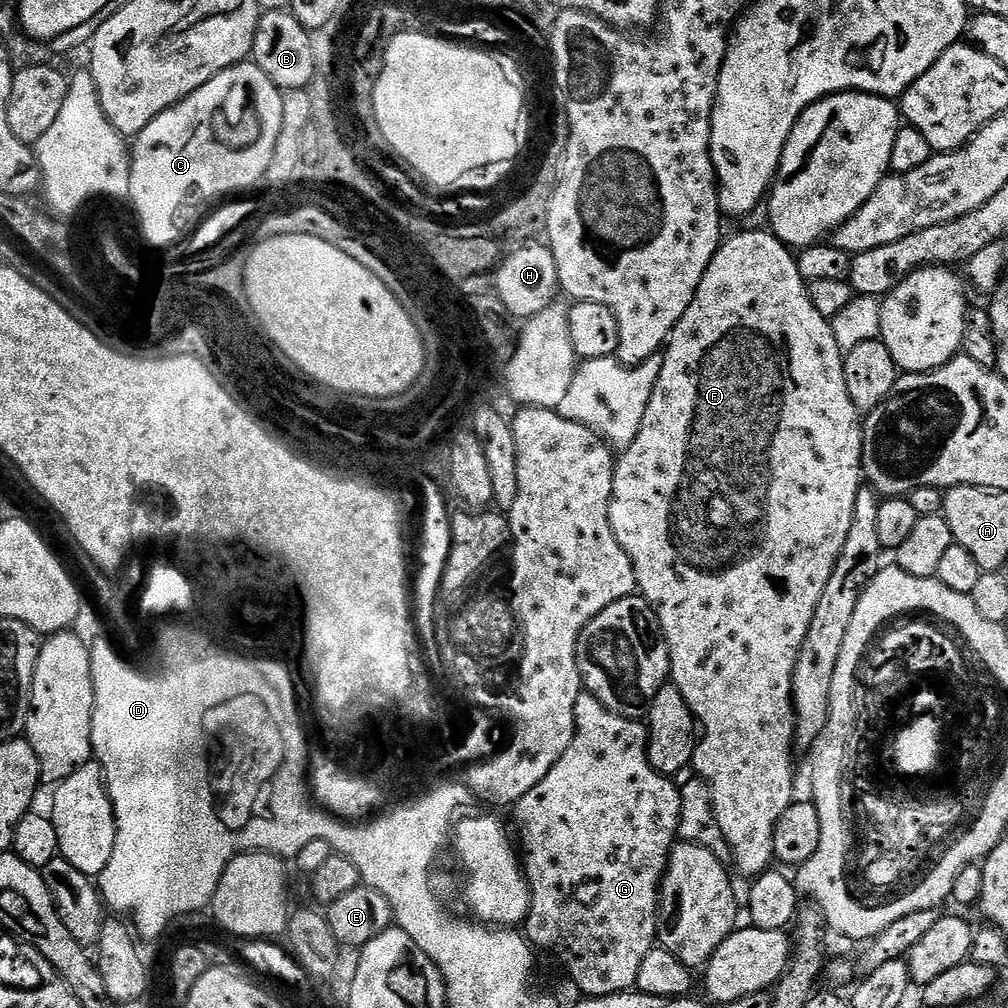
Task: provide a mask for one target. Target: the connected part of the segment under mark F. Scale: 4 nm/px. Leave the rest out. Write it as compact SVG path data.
M740 230L737 236L732 236L721 243L720 248L714 254L698 290L694 294L694 302L690 302L690 310L682 314L678 326L674 326L668 343L662 352L662 374L658 374L658 382L654 386L654 394L650 394L650 406L646 406L646 418L642 418L642 426L638 426L638 438L630 442L630 446L623 449L622 455L616 460L616 473L612 479L612 501L610 502L610 526L614 530L614 538L626 550L630 562L634 566L636 575L636 587L639 595L648 601L648 605L654 610L658 618L661 630L670 650L670 662L672 671L670 673L671 683L686 698L692 715L698 721L699 736L696 745L696 753L692 755L691 767L696 768L695 775L708 784L712 795L713 814L716 816L717 824L721 828L726 842L732 848L731 863L741 877L755 878L766 871L774 860L774 836L776 827L786 814L786 810L794 803L792 791L796 788L796 776L792 773L792 752L794 753L794 741L796 739L796 708L792 704L792 679L798 662L798 656L802 650L802 642L806 642L806 632L810 630L810 622L814 619L814 610L818 610L818 602L822 599L822 590L826 590L826 582L830 582L830 574L834 574L834 566L846 546L846 534L850 534L850 522L854 518L854 502L858 498L858 490L862 487L862 469L864 466L864 426L861 413L856 411L854 402L850 402L850 394L846 390L846 378L844 377L844 353L840 351L838 342L834 342L834 330L830 321L818 310L814 310L814 302L808 296L808 284L802 278L802 274L796 265L796 256L793 249L787 244L773 236L768 230Z

